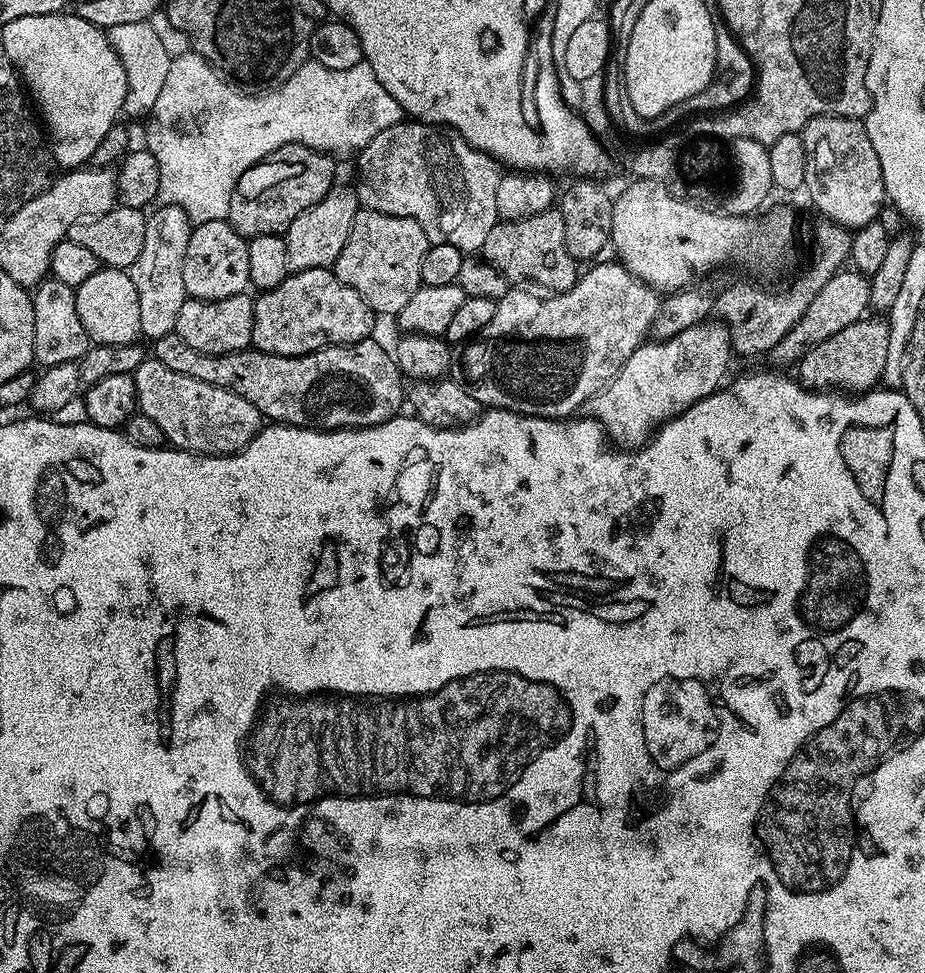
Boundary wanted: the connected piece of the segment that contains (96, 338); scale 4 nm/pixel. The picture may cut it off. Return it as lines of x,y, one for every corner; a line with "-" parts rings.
101,266
86,282
76,288
78,318
86,326
92,344
134,344
141,339
138,322
138,290
134,290
131,275
123,268

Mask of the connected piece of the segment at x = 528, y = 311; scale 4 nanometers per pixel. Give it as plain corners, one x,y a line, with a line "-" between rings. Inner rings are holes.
611,262
612,264
600,263
593,263
589,267
593,268
585,276
583,273
577,279
576,285
565,292
537,294
532,290
510,290
497,303
494,318
490,318
490,323
482,326
482,330
477,336
473,336
471,340
465,340
463,344
459,345
458,351
452,358
451,379
457,380
462,386
462,390
466,390
466,394
471,394
485,409
505,408
511,412
519,412
521,416
547,416
549,418
568,418
575,413
572,412
575,408
583,409
592,397
600,393
619,374
626,358
630,358
630,354
634,354
634,350
638,350
640,345
649,339
652,324
662,307
661,293
654,288
649,288
637,276
627,272
623,264
619,262

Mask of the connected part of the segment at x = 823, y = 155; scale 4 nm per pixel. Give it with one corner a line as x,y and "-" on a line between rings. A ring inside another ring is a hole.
819,116
807,124
802,135
808,159
804,188
813,206
821,212
819,215
849,230
878,220
886,205
882,162
878,162
878,154
874,154
863,119

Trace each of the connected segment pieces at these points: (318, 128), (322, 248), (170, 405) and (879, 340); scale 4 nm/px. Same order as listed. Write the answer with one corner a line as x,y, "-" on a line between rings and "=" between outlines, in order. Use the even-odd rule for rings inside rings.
185,50
181,56
173,55
158,102
154,102
154,110
147,117
146,148
154,154
160,167
159,203
173,204
186,210
193,225
227,220
230,198
234,194
234,186
238,186
238,178
242,178
250,166
269,159
282,146
301,144
336,158
351,157
360,153
379,132
401,123
406,116
404,107
390,98
367,62
350,66
350,70
330,70
330,66
322,66
317,60
309,58
305,64
298,66
298,70
294,70
294,74
290,74
290,78
286,78
286,82
275,88
263,94
252,94
256,96
247,96
244,92
247,91
217,72
210,61
202,59
197,52
=
334,186
324,195
322,202
314,202
310,210
302,210
294,222
290,222
288,231
283,233
286,242
286,255
290,258
292,272
314,270
315,268
332,268
346,238
350,238
350,226
354,226
356,213
360,211
360,200
356,197
355,187
340,188
=
145,358
136,367
134,379
139,415
156,423
165,441
181,452
229,456
243,450
260,433
262,417
258,406
228,388
210,386
210,382
198,382
198,378
186,378
186,374
178,374
154,358
=
863,318
846,326
846,330
838,330
826,342
818,342
818,346
810,348
798,365
798,379
809,390
839,390
844,394
863,394
871,392
883,381
886,370
886,354
890,351
890,330
884,318

